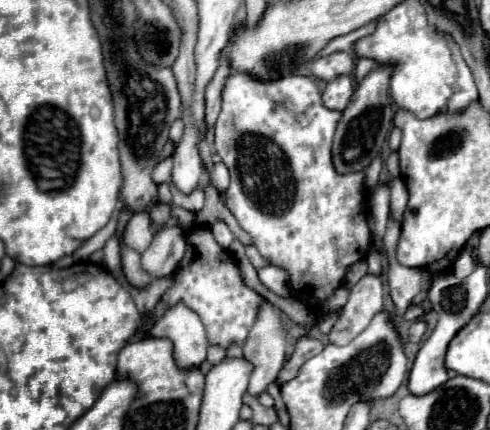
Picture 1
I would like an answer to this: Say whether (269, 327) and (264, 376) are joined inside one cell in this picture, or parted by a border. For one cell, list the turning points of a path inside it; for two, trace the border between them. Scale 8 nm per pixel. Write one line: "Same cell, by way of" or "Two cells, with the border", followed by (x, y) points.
Same cell, by way of (264, 359)

